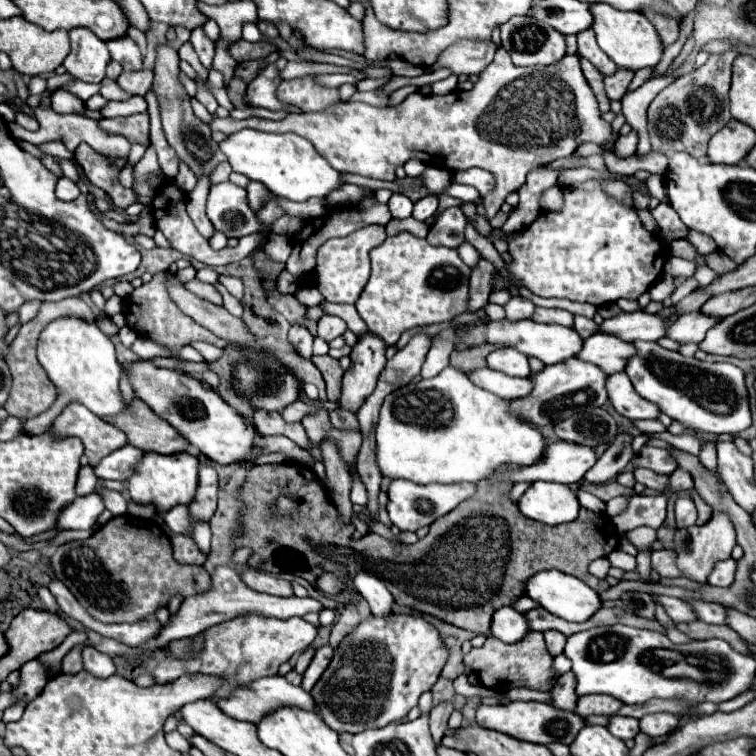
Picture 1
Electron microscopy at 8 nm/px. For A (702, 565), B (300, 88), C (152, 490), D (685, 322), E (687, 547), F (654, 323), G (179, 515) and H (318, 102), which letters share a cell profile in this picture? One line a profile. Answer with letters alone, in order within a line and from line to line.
A E
B H
C
D
F
G

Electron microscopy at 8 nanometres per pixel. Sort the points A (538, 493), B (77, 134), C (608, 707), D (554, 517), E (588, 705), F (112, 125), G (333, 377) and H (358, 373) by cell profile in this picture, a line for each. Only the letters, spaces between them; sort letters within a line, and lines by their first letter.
A D
B
C E
F
G
H

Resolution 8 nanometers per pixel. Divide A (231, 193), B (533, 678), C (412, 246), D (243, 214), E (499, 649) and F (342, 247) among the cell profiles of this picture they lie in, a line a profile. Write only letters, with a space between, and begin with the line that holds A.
A D
B E
C
F

